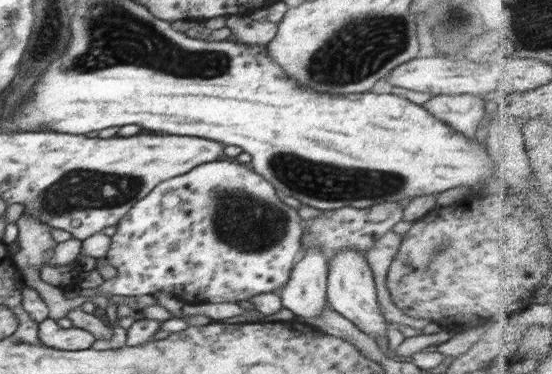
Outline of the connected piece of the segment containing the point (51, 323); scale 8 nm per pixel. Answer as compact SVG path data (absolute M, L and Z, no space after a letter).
M50 317L39 324L39 339L44 346L62 351L78 351L90 349L94 344L95 336L82 328L61 328L57 321Z

